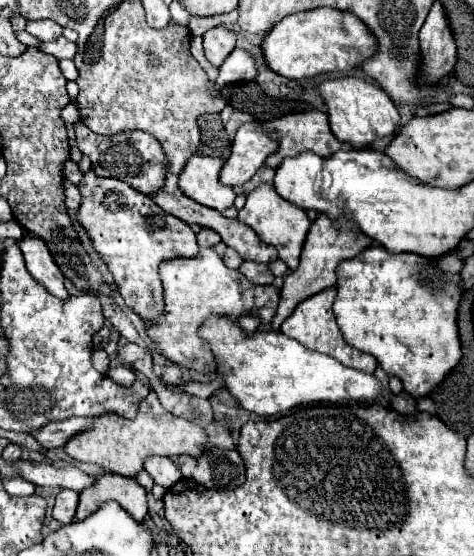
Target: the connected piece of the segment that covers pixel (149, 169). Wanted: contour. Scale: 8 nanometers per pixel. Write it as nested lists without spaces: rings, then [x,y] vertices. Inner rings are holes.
[[[75,122],[75,140],[77,148],[91,160],[93,172],[99,176],[111,176],[127,182],[135,190],[143,194],[155,194],[161,188],[161,182],[165,182],[165,154],[159,146],[159,142],[141,130],[133,132],[121,132],[121,134],[111,134],[111,136],[97,136],[93,134],[83,122]]]

